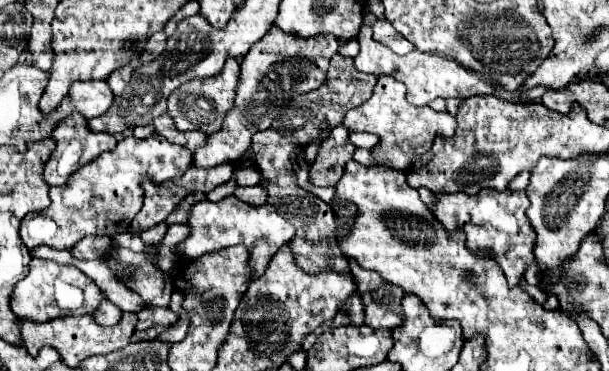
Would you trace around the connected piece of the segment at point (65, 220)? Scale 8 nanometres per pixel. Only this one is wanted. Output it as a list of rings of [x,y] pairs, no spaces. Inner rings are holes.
[[[153,134],[151,138],[145,138],[145,140],[137,140],[133,136],[123,138],[121,142],[117,142],[115,150],[101,154],[99,158],[95,158],[81,170],[73,172],[69,176],[69,184],[51,186],[51,206],[45,210],[39,210],[39,212],[31,212],[21,220],[21,238],[29,250],[33,250],[41,244],[55,248],[55,250],[71,250],[81,238],[85,238],[89,234],[113,236],[115,232],[123,232],[131,226],[131,220],[143,206],[143,190],[139,186],[139,180],[145,174],[153,176],[155,182],[163,182],[163,180],[181,176],[189,168],[191,160],[193,160],[191,150],[187,150],[185,146],[171,144],[165,138],[161,138],[159,134]]]

